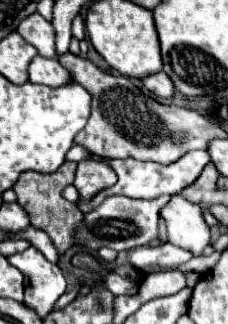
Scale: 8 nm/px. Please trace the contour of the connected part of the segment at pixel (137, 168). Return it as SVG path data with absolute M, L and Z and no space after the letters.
M193 150L193 152L187 152L183 158L179 158L177 162L169 164L169 166L161 166L161 164L153 164L153 162L139 162L139 160L133 160L133 158L127 158L127 160L111 160L105 159L105 163L115 170L115 174L119 176L117 184L109 190L103 190L103 194L97 194L91 202L77 202L77 206L83 210L83 212L89 212L93 210L95 206L99 206L103 202L105 196L109 194L123 194L123 196L129 196L129 198L157 198L161 194L179 194L181 190L185 190L187 186L191 186L201 170L209 164L209 154L205 150Z

